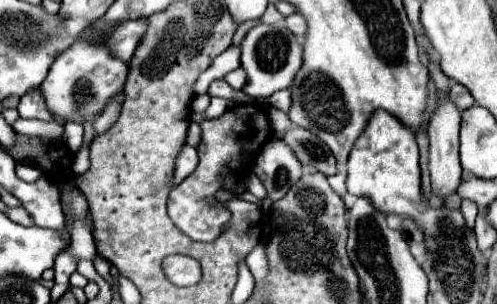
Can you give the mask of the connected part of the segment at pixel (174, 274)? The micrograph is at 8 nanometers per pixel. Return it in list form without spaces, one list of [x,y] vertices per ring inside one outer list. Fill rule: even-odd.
[[[167,255],[163,259],[163,273],[173,285],[195,285],[201,279],[201,265],[189,255]]]

